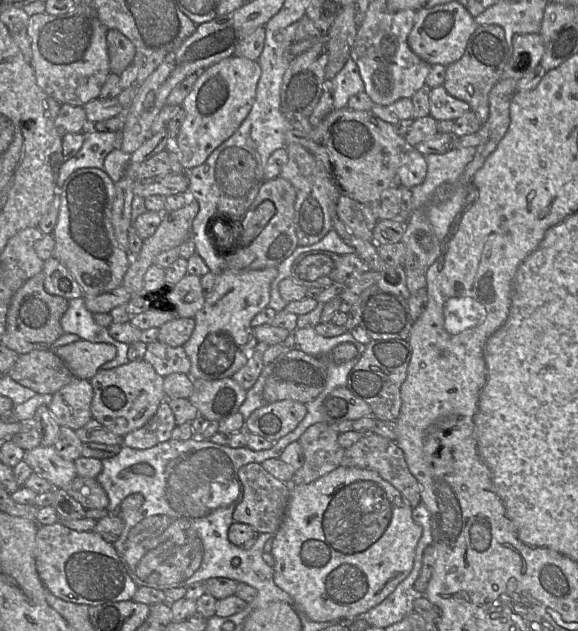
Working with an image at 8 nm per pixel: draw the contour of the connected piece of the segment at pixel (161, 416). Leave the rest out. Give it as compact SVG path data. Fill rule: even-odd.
M164 400L155 415L141 428L129 432L122 438L122 445L134 449L148 449L171 439L177 426L172 409Z

